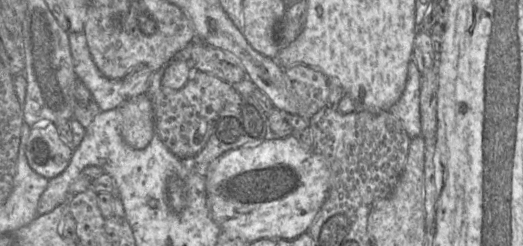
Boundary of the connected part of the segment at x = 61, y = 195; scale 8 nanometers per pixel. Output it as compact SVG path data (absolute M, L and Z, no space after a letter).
M69 162L62 173L49 180L47 188L38 202L37 212L39 216L52 211L59 204L67 201L69 187L80 175L80 172L76 171L78 168L76 166Z

